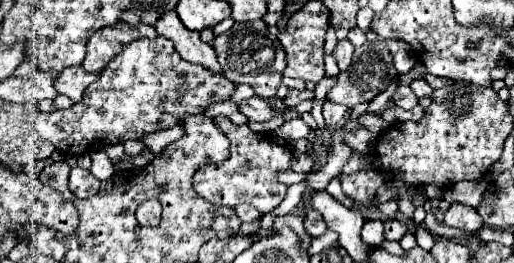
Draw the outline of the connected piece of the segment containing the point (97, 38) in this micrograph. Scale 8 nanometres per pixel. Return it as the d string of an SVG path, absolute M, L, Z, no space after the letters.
M122 22L98 30L98 34L94 34L88 42L88 54L82 62L84 70L100 74L114 56L118 56L130 42L138 38L142 38L140 30L136 26L128 26Z

